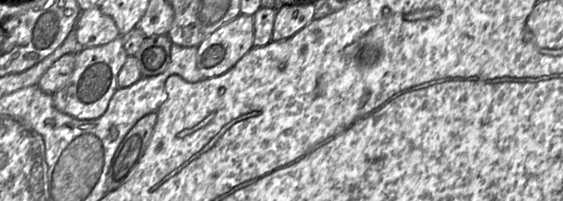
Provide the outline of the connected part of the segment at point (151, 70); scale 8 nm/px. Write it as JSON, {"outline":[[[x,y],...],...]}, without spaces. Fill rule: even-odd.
{"outline":[[[168,35],[146,37],[134,55],[137,59],[141,76],[149,77],[163,73],[170,63],[172,42]]]}

